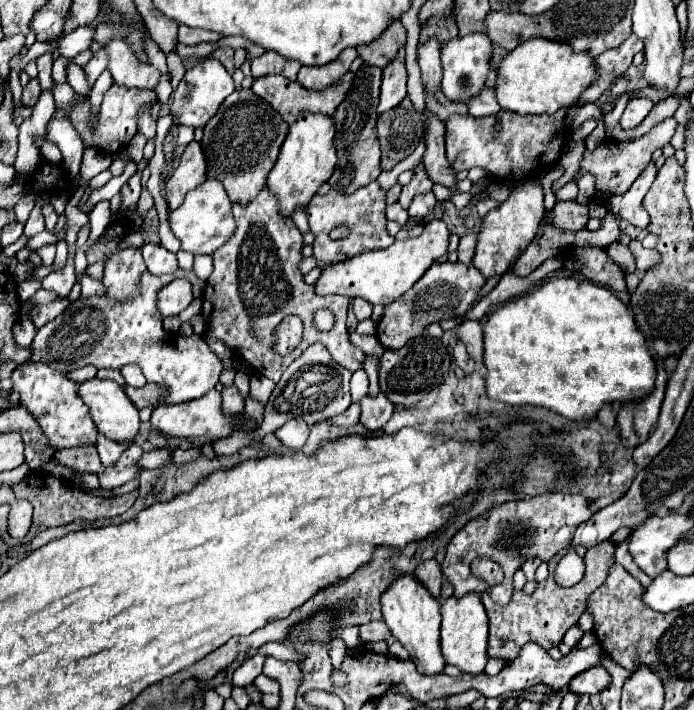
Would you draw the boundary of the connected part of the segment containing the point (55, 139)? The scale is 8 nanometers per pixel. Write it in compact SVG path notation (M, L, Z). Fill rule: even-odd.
M55 112L55 116L51 118L51 122L47 126L47 134L49 134L49 140L63 154L63 168L69 172L71 178L75 178L79 174L81 156L83 156L83 150L85 150L77 130L71 128L71 124L69 124L65 114Z

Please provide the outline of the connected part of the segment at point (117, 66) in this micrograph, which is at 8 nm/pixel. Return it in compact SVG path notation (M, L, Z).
M115 40L105 48L109 52L107 68L113 74L115 84L125 88L149 88L149 90L153 90L159 84L161 72L151 64L141 62L125 40Z

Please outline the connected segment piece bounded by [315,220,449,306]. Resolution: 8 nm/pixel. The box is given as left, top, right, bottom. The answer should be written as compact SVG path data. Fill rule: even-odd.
M429 220L423 226L423 232L415 238L395 240L389 248L383 250L369 250L361 256L353 256L345 262L339 262L327 270L323 270L321 278L317 280L317 292L321 294L343 294L349 298L365 298L371 304L387 306L389 302L397 300L405 294L427 270L429 266L447 254L449 244L449 230L447 224L441 220Z

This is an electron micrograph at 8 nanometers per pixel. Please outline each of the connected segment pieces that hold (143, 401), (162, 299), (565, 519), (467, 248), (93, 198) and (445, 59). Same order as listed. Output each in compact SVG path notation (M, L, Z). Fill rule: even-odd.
M145 384L143 388L133 388L133 386L125 386L125 394L129 396L129 400L141 410L145 406L157 406L161 402L163 396L167 396L167 390L161 388L159 384Z
M177 278L175 286L165 286L157 294L157 310L163 318L177 316L181 310L189 306L191 300L193 300L191 284L185 278Z
M541 494L525 500L511 500L493 506L485 514L469 520L449 542L445 560L441 564L445 578L453 584L455 596L465 596L469 592L483 592L487 586L477 580L469 564L477 556L487 556L495 560L503 572L505 578L499 586L489 588L489 594L493 602L497 604L509 604L513 596L513 574L523 566L525 560L529 558L541 558L543 562L549 562L561 548L569 548L573 534L577 526L585 520L589 520L591 510L589 510L589 500L577 494Z
M465 234L463 238L461 238L461 242L459 242L459 248L457 248L457 252L459 252L459 262L463 262L463 264L471 264L471 260L473 260L473 254L475 254L475 246L477 246L477 234Z
M127 162L125 172L123 172L121 176L113 177L103 187L99 188L99 190L95 190L95 192L89 196L89 200L81 207L81 211L88 213L98 202L111 200L111 198L121 190L121 186L123 186L135 172L137 172L137 164L135 164L135 162Z
M481 32L463 36L463 38L455 38L449 44L445 44L441 48L441 62L443 62L443 86L441 86L441 90L443 90L443 94L451 102L469 104L471 98L475 98L485 88L485 80L487 80L487 74L491 70L491 56L493 56L493 44Z

